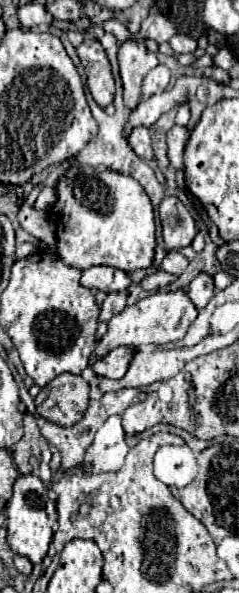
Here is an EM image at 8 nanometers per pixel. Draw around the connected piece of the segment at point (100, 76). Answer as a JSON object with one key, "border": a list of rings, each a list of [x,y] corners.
{"border":[[[94,37],[84,39],[78,53],[80,53],[80,61],[86,69],[88,89],[92,93],[94,101],[104,109],[114,99],[114,77],[112,77],[108,57],[106,57],[100,41]]]}

